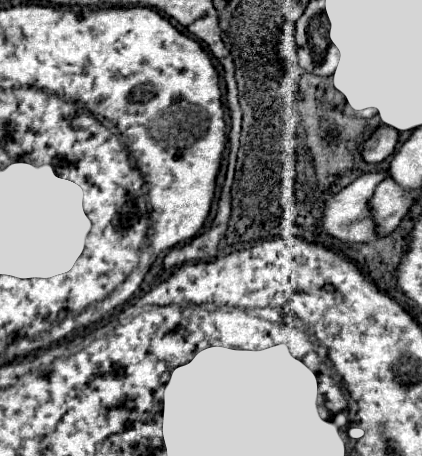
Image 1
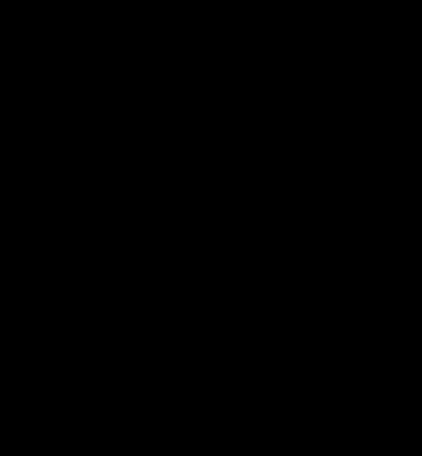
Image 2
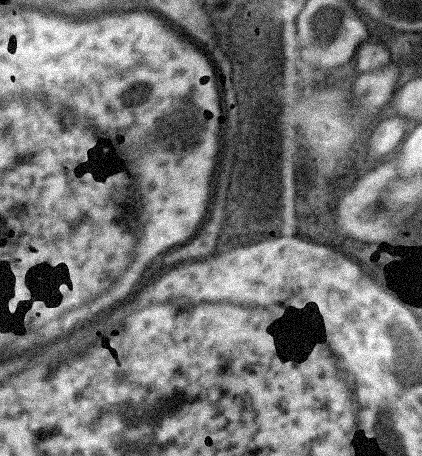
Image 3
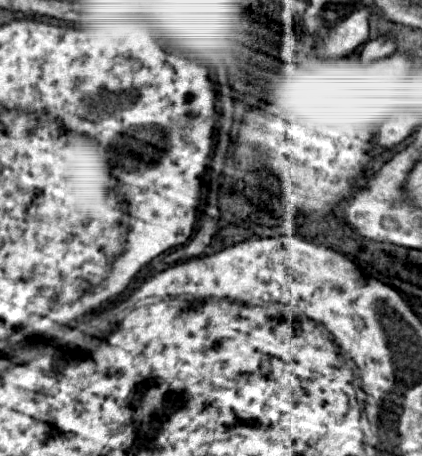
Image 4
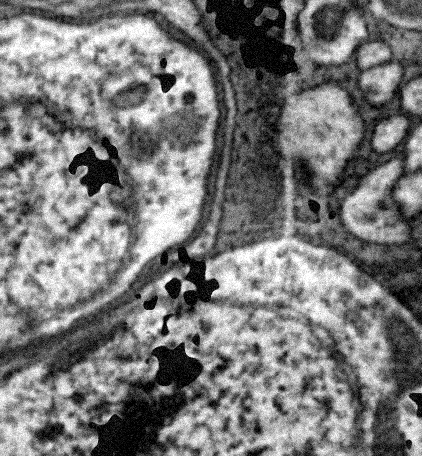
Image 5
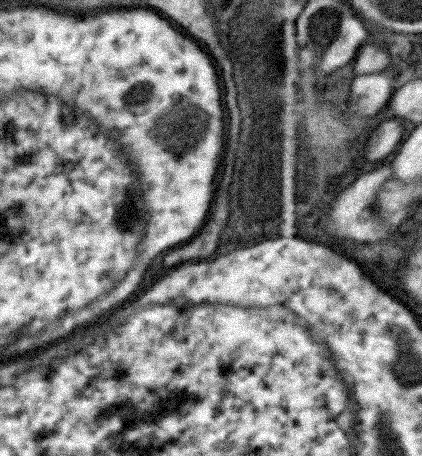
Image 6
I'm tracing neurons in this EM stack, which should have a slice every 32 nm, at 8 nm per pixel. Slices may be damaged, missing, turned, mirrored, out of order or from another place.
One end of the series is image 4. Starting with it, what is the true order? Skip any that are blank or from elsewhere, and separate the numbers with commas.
4, 5, 3, 6, 1

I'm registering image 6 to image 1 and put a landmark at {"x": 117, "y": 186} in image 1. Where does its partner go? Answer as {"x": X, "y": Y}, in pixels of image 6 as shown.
{"x": 117, "y": 186}

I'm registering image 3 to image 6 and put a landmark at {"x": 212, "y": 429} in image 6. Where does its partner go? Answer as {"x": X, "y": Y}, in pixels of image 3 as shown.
{"x": 212, "y": 429}

